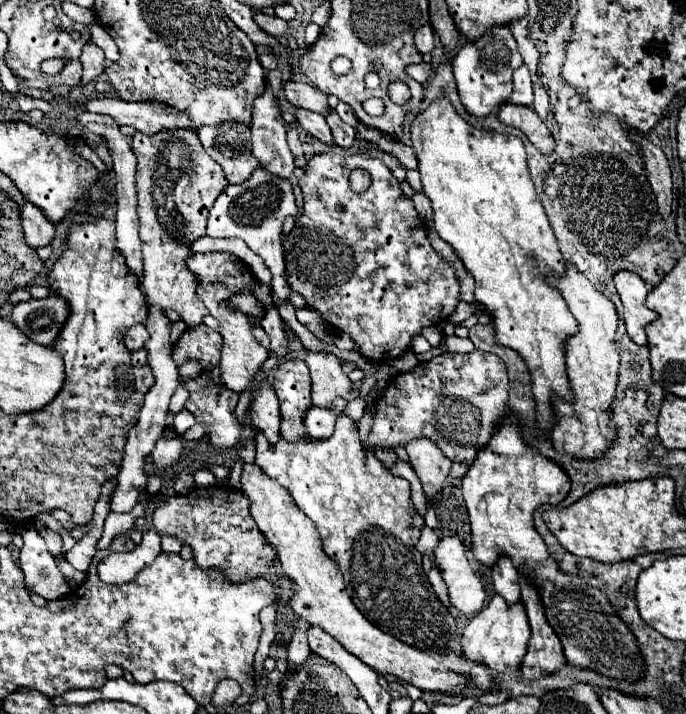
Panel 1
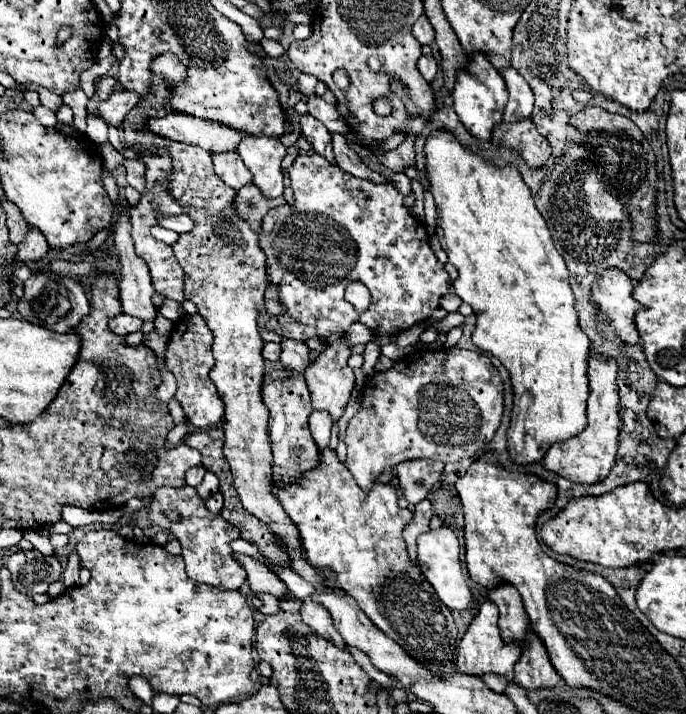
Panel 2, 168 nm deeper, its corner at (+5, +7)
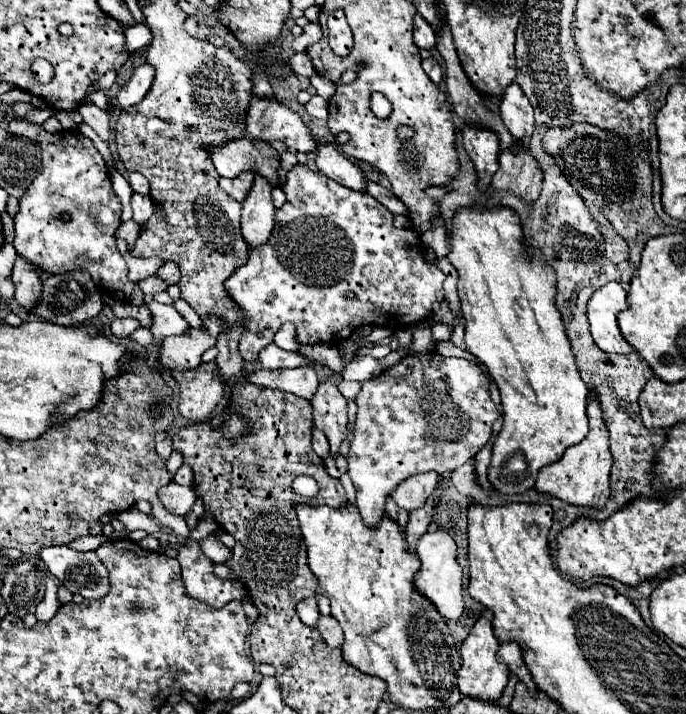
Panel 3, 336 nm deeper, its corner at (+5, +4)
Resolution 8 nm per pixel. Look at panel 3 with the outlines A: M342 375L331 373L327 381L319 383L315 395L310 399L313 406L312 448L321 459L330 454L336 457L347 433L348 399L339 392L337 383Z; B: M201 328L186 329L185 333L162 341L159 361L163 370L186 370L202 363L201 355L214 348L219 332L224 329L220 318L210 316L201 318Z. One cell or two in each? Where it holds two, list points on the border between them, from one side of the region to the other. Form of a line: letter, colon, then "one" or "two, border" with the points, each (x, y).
A: two, border (314, 428), (316, 427), (324, 434), (330, 453)
B: one

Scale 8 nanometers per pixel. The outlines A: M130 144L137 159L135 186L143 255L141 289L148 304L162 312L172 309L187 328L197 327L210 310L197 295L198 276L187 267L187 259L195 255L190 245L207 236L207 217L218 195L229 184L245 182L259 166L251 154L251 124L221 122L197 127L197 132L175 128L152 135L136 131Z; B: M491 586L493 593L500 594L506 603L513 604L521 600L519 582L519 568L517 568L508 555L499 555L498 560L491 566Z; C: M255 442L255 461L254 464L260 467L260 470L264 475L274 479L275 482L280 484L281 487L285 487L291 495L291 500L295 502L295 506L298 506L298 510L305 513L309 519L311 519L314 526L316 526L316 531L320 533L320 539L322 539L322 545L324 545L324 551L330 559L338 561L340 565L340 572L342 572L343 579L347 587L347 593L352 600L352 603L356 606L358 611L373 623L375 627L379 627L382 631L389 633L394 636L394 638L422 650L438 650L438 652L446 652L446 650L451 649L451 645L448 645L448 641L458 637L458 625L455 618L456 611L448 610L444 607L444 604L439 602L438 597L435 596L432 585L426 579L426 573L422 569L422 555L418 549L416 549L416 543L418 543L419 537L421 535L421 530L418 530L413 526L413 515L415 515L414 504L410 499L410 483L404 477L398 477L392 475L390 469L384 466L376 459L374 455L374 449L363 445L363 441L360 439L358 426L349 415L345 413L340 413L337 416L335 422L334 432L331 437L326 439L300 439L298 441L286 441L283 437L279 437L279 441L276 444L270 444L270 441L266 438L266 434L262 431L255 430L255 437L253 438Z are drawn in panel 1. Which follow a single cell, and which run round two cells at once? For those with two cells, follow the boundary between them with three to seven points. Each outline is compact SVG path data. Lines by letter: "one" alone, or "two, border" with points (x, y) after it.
A: two, border (197, 132), (203, 148), (221, 168), (229, 183)
B: one
C: one

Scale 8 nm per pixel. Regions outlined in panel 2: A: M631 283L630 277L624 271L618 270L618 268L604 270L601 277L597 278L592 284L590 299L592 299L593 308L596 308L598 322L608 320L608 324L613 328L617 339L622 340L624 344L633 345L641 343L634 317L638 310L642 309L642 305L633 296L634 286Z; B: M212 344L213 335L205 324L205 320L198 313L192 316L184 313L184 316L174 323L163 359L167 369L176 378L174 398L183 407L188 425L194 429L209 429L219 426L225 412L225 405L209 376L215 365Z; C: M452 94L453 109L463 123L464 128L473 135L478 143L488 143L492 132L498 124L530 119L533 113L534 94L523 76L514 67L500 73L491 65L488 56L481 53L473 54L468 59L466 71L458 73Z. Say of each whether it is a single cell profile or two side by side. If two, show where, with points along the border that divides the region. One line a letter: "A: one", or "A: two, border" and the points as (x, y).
A: one
B: one
C: two, border (502, 73), (501, 77), (507, 92), (502, 121)

